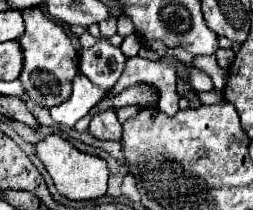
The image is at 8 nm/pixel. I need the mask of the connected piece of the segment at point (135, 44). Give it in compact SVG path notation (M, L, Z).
M136 34L126 36L126 38L124 38L124 42L122 42L122 46L120 46L120 50L122 50L122 52L128 56L128 58L138 56L140 48L142 48L142 40L140 40Z

